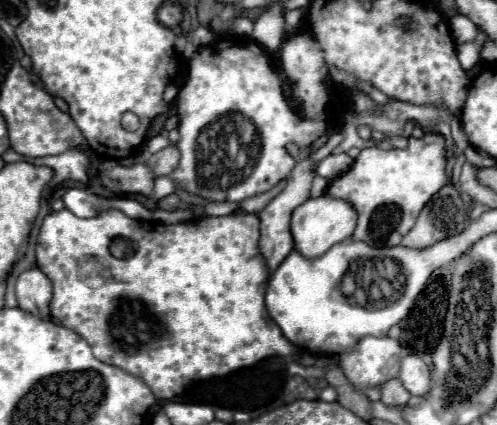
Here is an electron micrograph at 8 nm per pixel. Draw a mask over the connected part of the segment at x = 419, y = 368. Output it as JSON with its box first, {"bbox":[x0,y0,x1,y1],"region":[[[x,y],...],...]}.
{"bbox":[398,354,430,396],"region":[[[408,354],[402,360],[402,368],[398,378],[402,380],[404,388],[412,396],[424,396],[430,388],[430,376],[428,376],[428,366],[418,354]]]}

